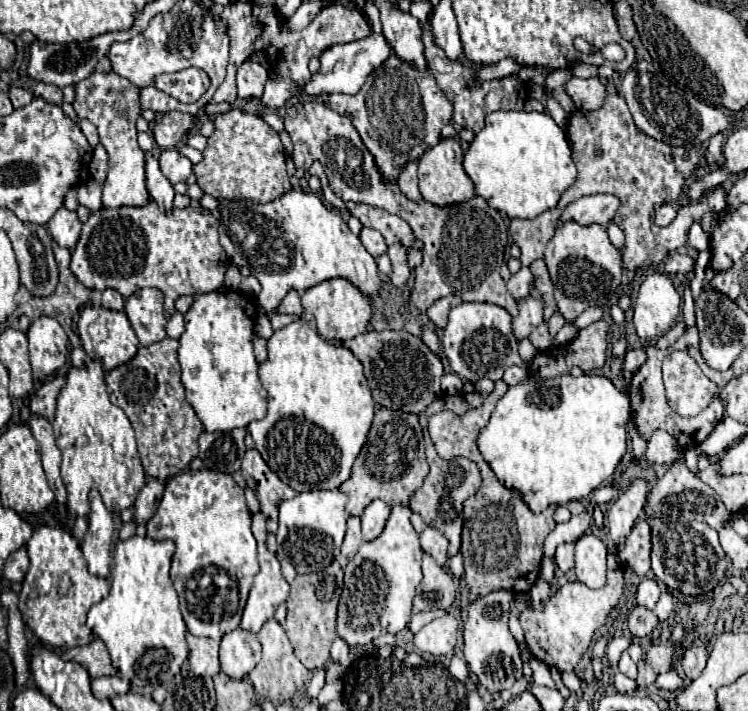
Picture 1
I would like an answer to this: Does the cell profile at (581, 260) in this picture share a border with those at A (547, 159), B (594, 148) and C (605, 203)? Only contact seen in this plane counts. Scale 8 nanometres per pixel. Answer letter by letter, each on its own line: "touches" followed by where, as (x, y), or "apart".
A: apart
B: touches (550, 240)
C: touches (582, 225)

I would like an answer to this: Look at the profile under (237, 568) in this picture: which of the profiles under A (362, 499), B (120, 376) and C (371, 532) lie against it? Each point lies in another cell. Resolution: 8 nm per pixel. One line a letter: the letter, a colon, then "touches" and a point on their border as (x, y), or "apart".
A: apart
B: touches (175, 474)
C: apart

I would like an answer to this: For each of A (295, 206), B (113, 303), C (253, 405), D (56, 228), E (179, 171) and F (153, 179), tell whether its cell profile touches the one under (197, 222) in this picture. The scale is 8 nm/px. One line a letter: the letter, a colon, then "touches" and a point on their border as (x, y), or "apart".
A: touches (220, 241)
B: touches (115, 291)
C: touches (205, 292)
D: touches (78, 238)
E: apart
F: touches (160, 209)

